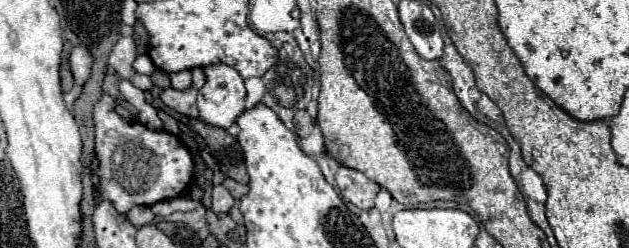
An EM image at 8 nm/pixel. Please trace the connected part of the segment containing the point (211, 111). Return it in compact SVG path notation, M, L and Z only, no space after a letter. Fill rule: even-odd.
M229 65L205 67L207 83L199 89L197 107L205 123L229 129L235 117L245 111L245 83Z

